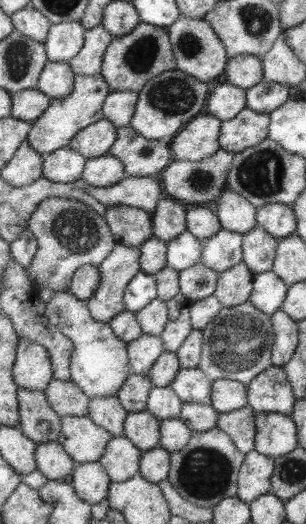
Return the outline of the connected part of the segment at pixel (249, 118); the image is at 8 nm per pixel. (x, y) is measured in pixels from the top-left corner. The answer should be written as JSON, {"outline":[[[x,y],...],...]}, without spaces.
{"outline":[[[244,108],[234,119],[222,121],[221,149],[234,154],[261,143],[268,136],[269,116]]]}

